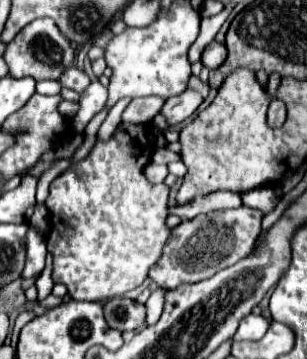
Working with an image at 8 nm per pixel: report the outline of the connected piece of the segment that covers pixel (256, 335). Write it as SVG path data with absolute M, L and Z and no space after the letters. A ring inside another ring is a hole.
M249 314L241 320L237 334L233 336L233 342L243 342L243 340L261 340L263 334L267 332L269 322L259 314Z

